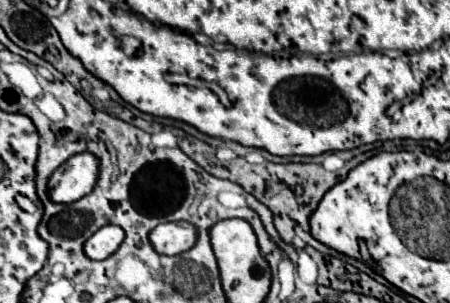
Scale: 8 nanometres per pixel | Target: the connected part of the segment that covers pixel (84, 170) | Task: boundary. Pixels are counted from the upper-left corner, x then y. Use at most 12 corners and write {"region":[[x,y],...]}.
{"region":[[68,158],[50,178],[50,198],[76,202],[98,182],[98,158]]}

